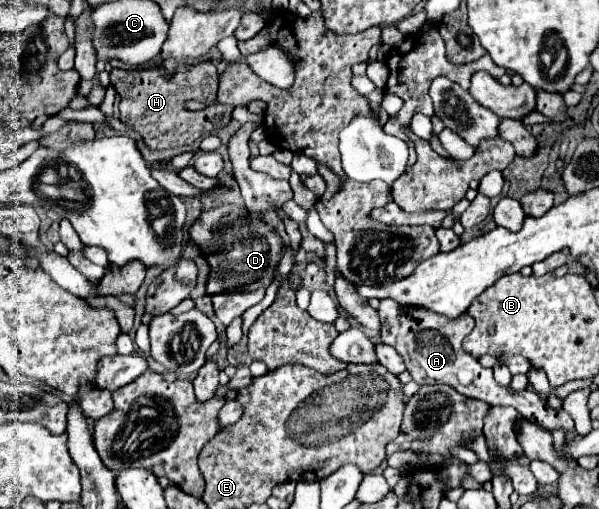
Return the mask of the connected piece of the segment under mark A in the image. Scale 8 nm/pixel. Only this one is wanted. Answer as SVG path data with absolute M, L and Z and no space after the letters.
M382 300L380 308L380 328L382 328L382 342L394 346L396 352L404 358L408 372L418 384L450 384L456 392L486 402L488 406L514 406L526 420L546 428L556 430L564 428L566 432L574 430L574 422L568 412L552 410L544 400L538 398L536 392L514 392L510 386L498 386L494 382L492 370L480 366L480 362L462 348L462 340L472 332L474 320L470 314L462 314L456 320L448 320L446 316L438 316L426 308L412 308L402 310L396 316L396 304L392 300Z

